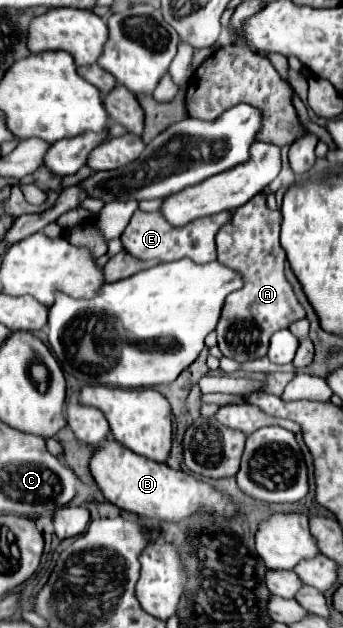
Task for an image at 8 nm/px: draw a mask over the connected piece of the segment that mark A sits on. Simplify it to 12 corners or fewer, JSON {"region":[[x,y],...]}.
{"region":[[260,192],[216,234],[242,290],[216,326],[236,362],[306,316],[284,276],[280,212]]}

